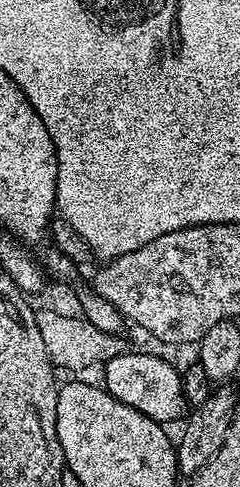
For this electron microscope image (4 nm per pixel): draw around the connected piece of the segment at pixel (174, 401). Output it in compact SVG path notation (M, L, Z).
M127 352L104 364L103 387L114 398L131 409L138 410L162 425L185 423L192 425L197 420L198 396L193 396L193 383L189 380L190 369L177 366L172 360L153 354Z

